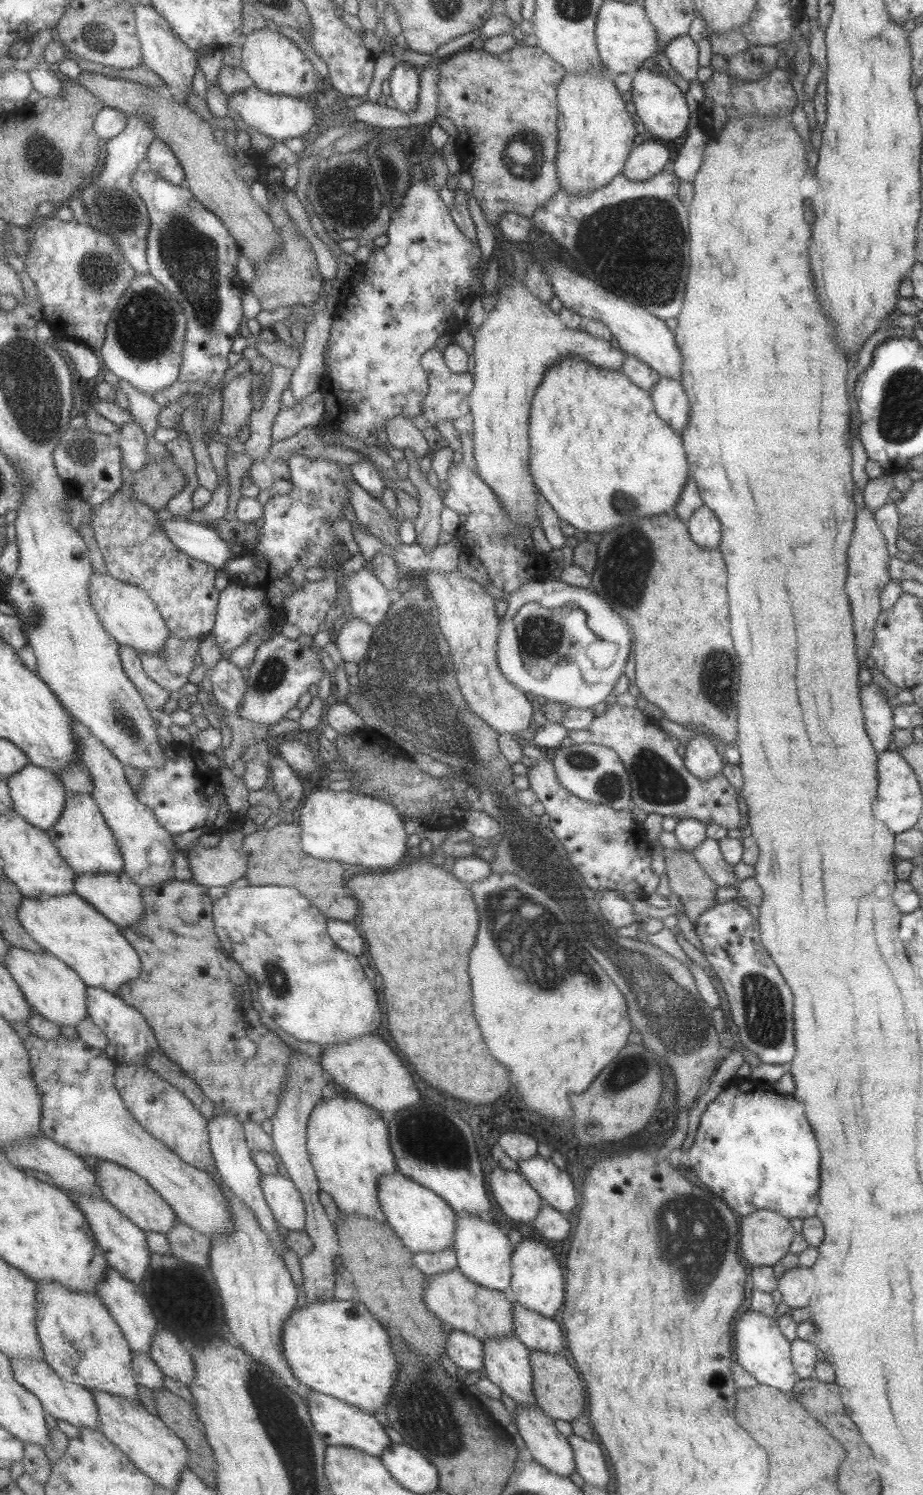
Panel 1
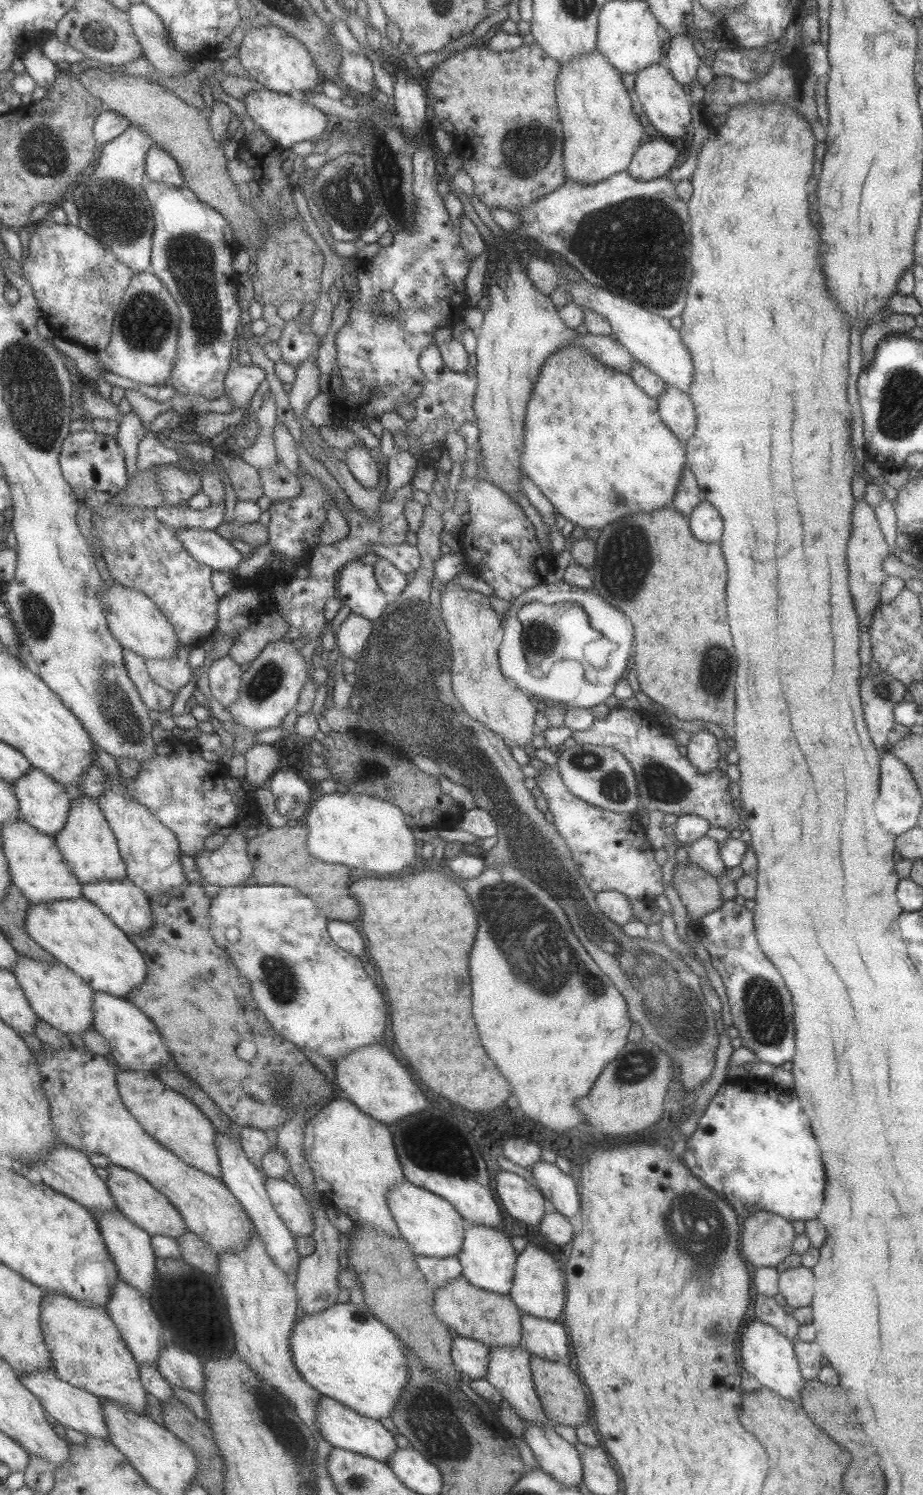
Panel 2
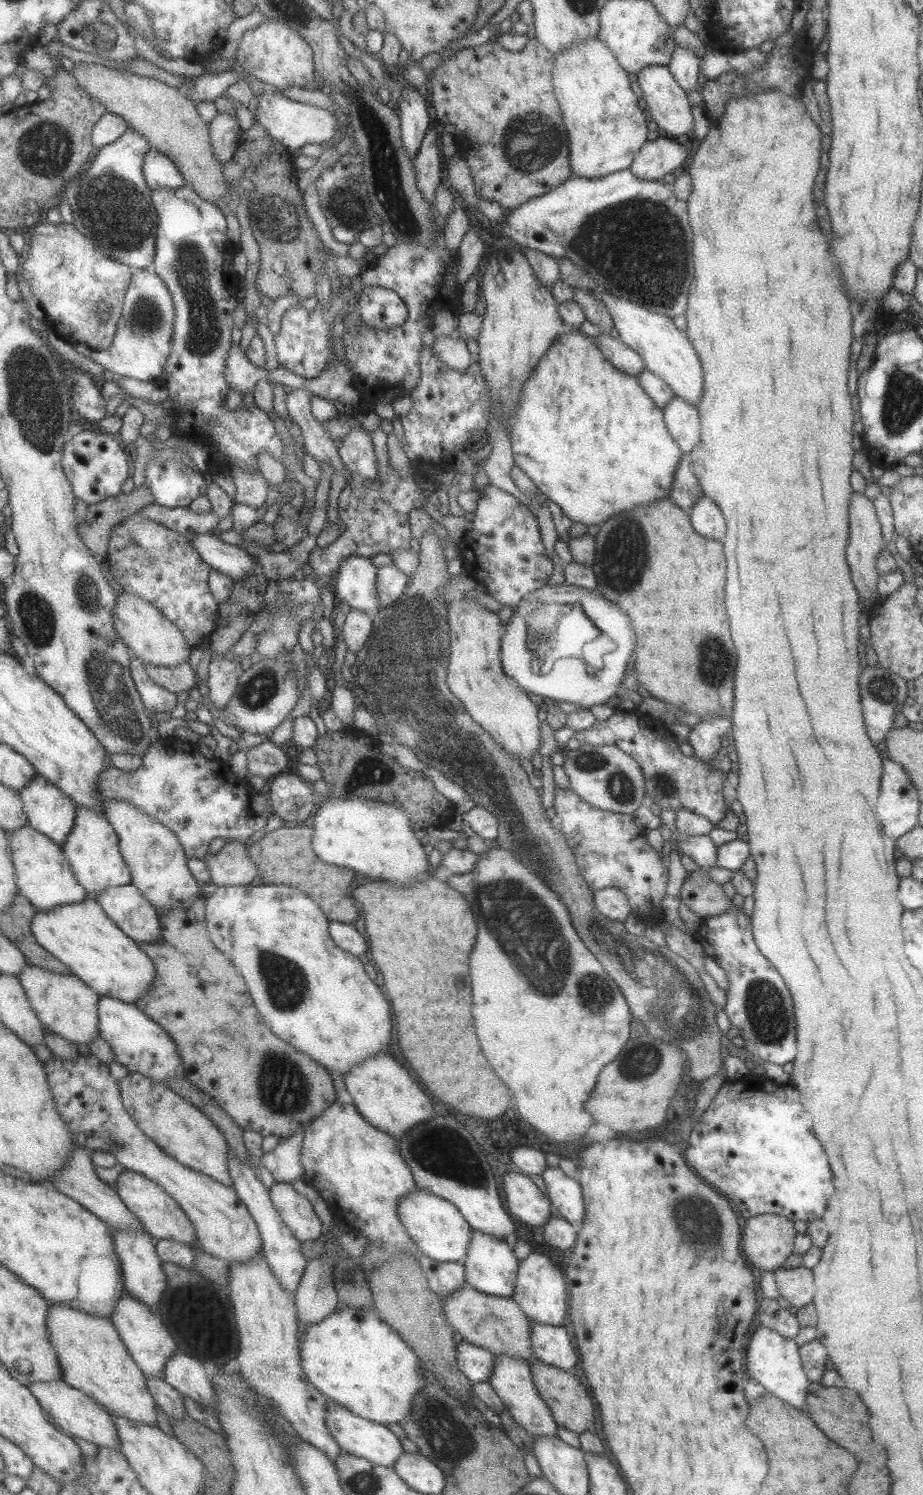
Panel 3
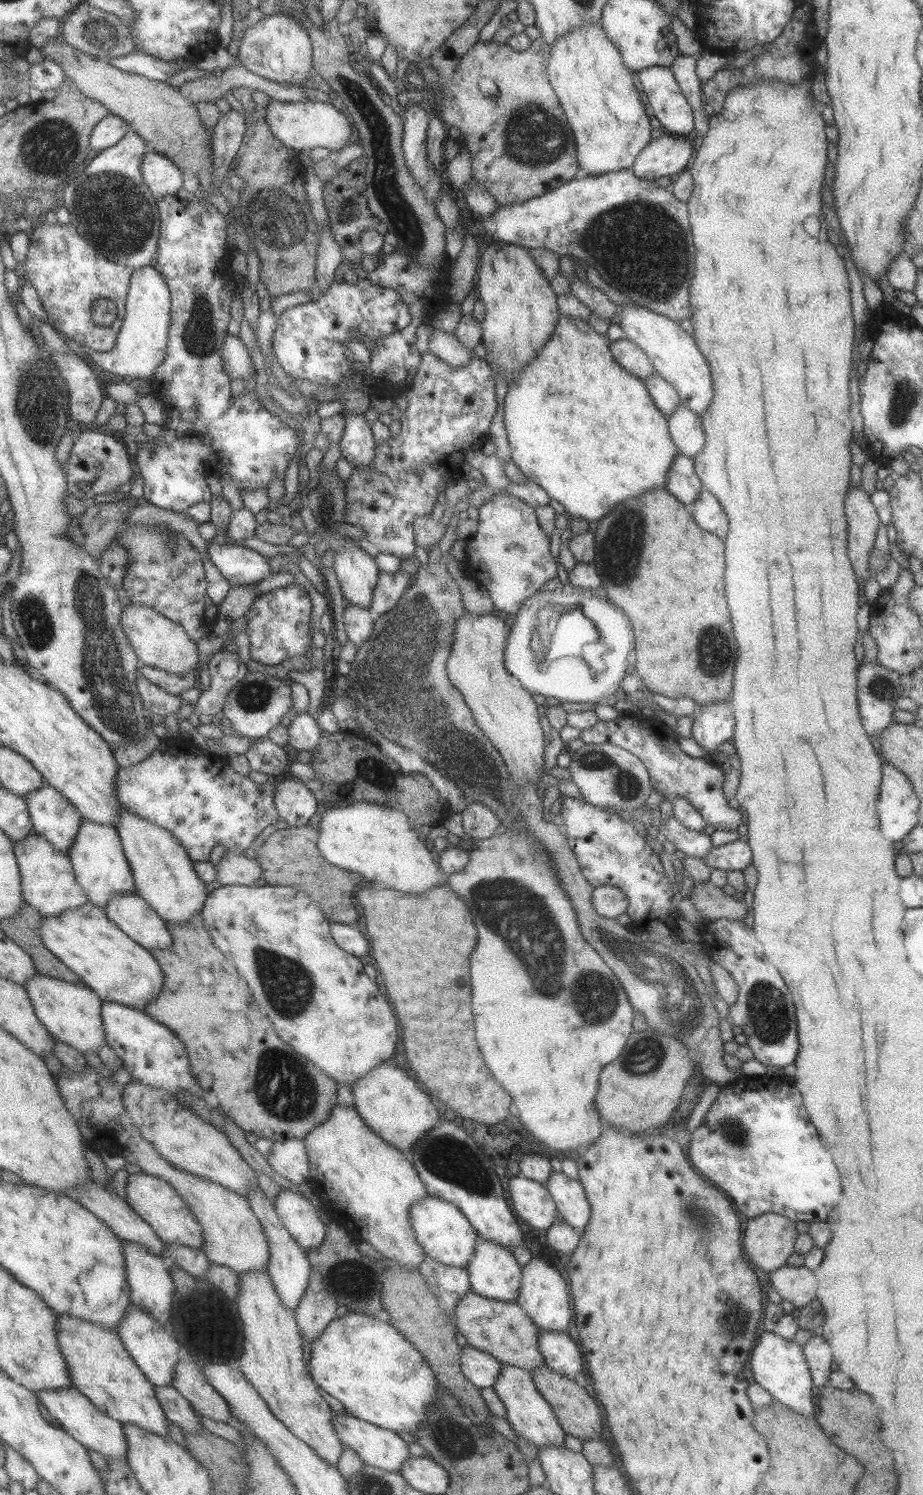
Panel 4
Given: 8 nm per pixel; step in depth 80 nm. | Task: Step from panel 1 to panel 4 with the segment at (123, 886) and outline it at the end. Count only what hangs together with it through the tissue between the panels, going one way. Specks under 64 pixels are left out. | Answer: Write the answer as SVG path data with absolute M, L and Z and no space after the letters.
M138 892L115 896L105 909L119 928L145 948L166 949L174 945L169 922Z

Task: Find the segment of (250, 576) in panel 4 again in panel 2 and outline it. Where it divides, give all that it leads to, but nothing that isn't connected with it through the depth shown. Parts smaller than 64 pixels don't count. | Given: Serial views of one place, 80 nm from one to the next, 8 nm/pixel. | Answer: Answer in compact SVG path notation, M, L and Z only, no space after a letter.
M179 528L177 537L195 560L214 570L229 572L234 577L237 564L245 558L237 544L211 530Z

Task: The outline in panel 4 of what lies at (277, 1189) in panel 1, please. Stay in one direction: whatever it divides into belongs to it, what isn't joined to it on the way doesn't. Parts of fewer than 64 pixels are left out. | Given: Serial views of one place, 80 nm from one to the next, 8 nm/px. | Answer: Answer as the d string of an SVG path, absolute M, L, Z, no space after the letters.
M283 1189L272 1205L281 1224L303 1250L319 1246L326 1238L329 1227L319 1220L315 1207L299 1192Z

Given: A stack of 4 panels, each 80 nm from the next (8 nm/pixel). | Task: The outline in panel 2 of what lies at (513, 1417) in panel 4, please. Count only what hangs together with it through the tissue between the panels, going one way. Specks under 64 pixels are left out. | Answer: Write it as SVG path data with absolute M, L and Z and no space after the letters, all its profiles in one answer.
M489 1347L489 1360L487 1363L487 1374L484 1377L494 1388L499 1391L502 1400L505 1400L519 1416L522 1422L549 1423L543 1415L541 1402L536 1395L532 1375L530 1372L530 1354L523 1348L499 1348Z

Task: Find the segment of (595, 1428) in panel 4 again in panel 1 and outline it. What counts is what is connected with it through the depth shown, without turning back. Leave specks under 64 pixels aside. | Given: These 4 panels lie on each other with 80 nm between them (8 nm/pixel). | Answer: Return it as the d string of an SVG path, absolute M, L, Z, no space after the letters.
M529 1352L530 1370L532 1371L532 1388L536 1398L536 1405L541 1408L543 1414L550 1416L553 1420L570 1420L576 1419L583 1415L583 1386L581 1385L580 1376L567 1363L563 1354L551 1355L547 1352Z

